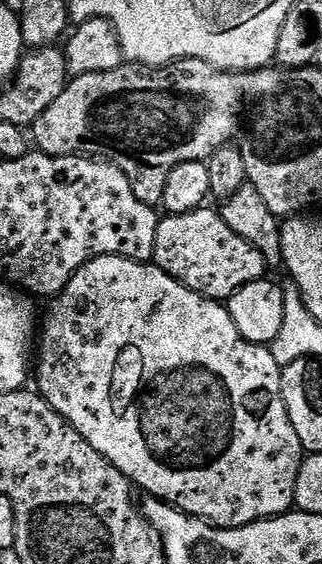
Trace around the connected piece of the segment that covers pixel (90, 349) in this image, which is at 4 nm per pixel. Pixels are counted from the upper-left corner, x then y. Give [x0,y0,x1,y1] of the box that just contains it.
[35,256,303,530]

